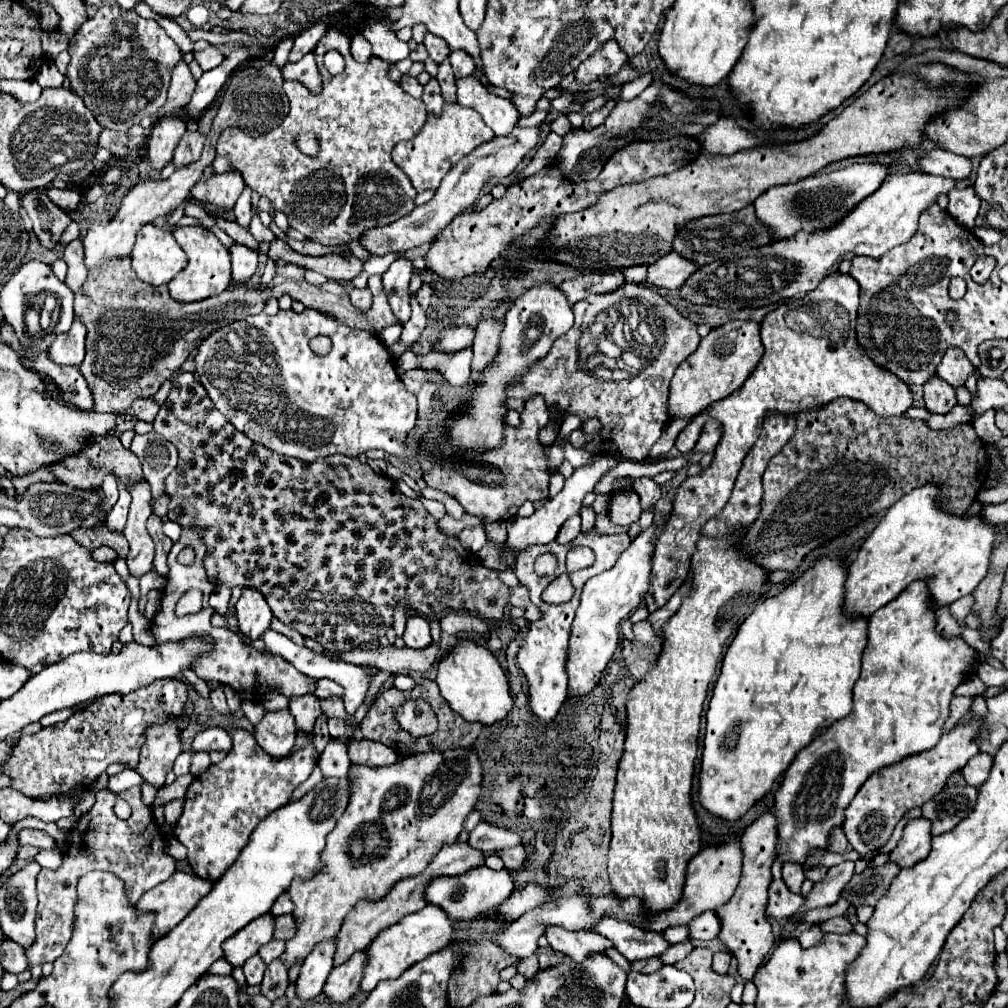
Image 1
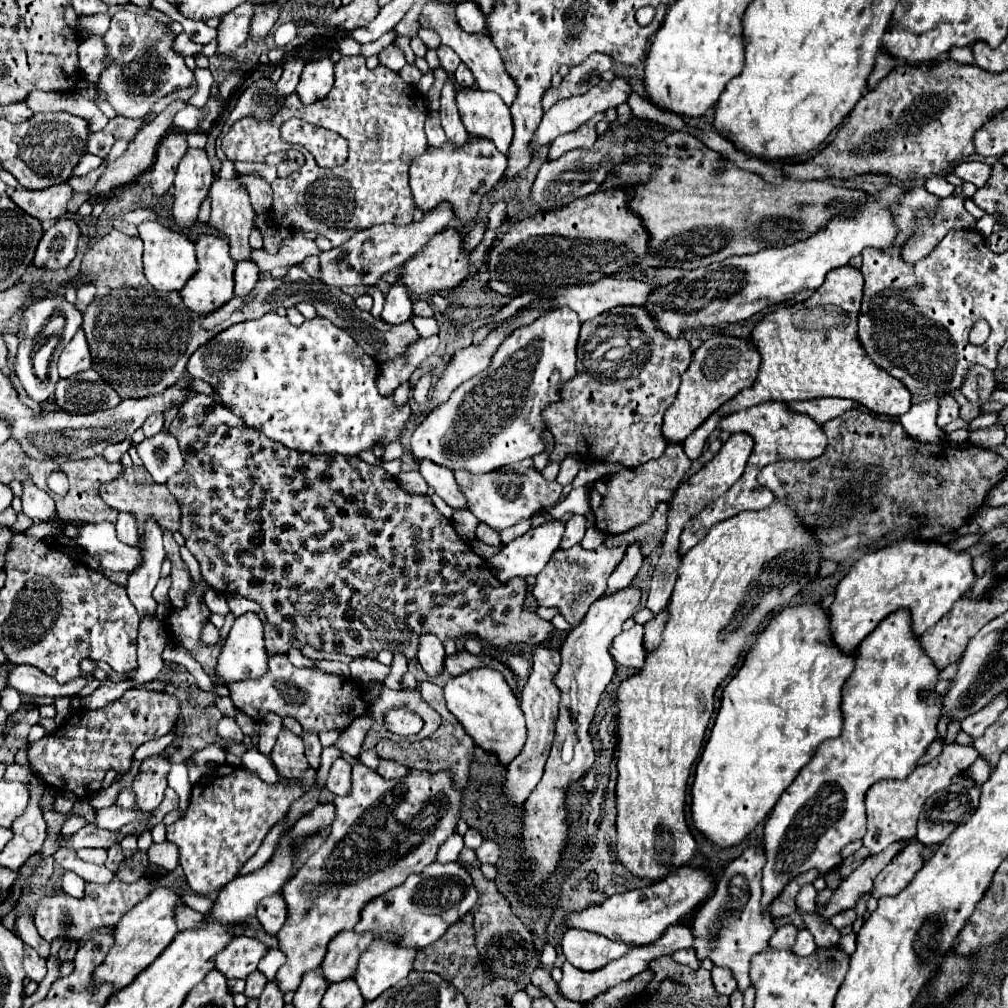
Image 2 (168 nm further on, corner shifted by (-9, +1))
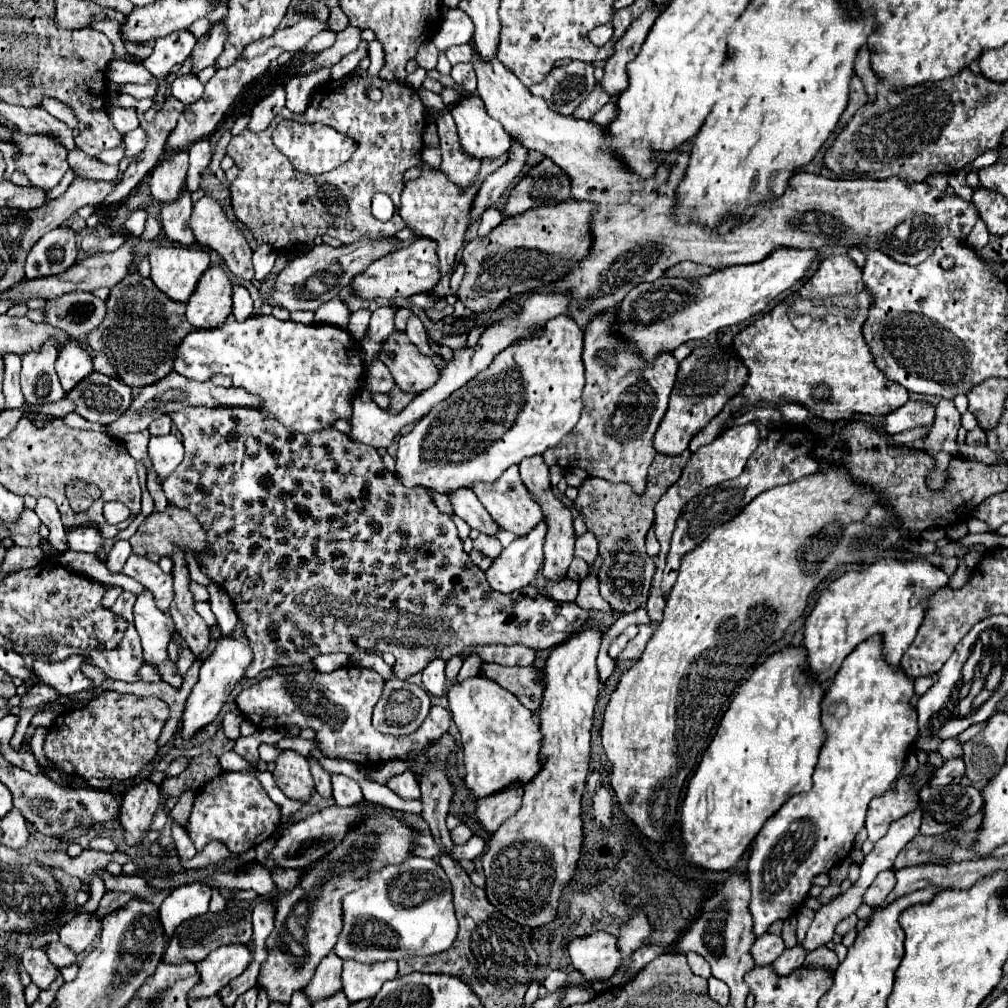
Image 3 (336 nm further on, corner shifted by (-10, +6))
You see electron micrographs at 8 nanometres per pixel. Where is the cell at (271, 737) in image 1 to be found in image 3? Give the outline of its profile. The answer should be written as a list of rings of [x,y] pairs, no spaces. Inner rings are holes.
[[[282,750],[276,758],[274,780],[280,790],[292,800],[310,800],[314,780],[308,768],[308,760],[294,750]]]

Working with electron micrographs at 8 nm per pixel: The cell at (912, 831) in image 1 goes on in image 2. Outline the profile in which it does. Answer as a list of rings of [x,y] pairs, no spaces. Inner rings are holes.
[[[911,841],[875,879],[871,897],[881,899],[881,897],[893,897],[897,895],[911,879],[913,875],[923,867],[921,859],[921,849],[923,845],[917,841]]]

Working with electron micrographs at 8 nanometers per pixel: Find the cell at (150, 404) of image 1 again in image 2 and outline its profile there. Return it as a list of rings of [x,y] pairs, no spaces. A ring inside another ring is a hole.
[[[161,413],[151,415],[151,417],[145,421],[145,425],[143,425],[143,433],[145,433],[147,437],[153,437],[153,435],[157,435],[157,433],[161,433],[161,431],[163,431],[163,415],[161,415]]]

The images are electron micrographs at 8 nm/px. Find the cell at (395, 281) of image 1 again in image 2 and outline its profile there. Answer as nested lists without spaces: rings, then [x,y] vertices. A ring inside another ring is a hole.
[[[397,281],[391,285],[389,295],[385,297],[385,307],[381,313],[381,321],[389,325],[399,325],[411,319],[411,299],[409,291]]]

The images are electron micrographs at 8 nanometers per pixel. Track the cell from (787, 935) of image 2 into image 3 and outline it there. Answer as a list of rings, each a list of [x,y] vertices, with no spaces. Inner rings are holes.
[[[762,934],[758,936],[756,944],[752,946],[752,954],[756,964],[770,964],[774,962],[784,950],[784,940],[782,936],[774,936],[774,934]]]

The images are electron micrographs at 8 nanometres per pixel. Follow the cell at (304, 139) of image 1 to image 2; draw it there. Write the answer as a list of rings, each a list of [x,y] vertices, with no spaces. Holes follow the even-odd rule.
[[[289,119],[281,127],[281,139],[293,145],[303,145],[317,161],[319,167],[331,169],[347,159],[347,141],[323,127],[309,125],[301,119]]]

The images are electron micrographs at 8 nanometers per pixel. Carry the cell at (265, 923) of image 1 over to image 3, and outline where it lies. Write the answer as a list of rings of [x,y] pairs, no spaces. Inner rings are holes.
[[[226,944],[210,952],[204,960],[196,964],[200,984],[194,988],[194,998],[220,992],[232,978],[240,976],[252,960],[254,954],[246,944]]]

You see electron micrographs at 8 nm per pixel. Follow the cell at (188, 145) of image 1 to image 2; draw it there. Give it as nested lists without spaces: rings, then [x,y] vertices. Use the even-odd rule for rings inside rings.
[[[189,149],[183,157],[173,191],[173,219],[179,229],[187,229],[199,221],[199,207],[215,181],[209,159],[203,149]]]

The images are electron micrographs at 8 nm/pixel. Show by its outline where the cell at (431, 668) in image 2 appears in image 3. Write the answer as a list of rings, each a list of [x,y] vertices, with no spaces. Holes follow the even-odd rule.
[[[434,658],[422,670],[422,686],[430,694],[434,694],[434,696],[446,694],[446,674],[444,674],[444,668],[446,668],[446,662],[442,658]]]

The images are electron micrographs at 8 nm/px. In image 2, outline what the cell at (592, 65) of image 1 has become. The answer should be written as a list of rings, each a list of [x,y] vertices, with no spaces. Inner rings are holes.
[[[593,53],[589,55],[583,63],[571,67],[571,71],[563,77],[559,87],[549,87],[541,99],[543,111],[549,111],[551,105],[555,105],[561,99],[573,97],[573,95],[585,95],[589,87],[597,85],[601,81],[601,75],[611,69],[613,59],[603,55],[603,53]]]

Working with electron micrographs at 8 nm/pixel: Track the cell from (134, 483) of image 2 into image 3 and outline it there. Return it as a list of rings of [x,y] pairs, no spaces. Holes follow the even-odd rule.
[[[168,504],[166,512],[154,510],[150,516],[146,516],[146,520],[138,526],[136,534],[130,538],[130,544],[132,544],[134,554],[156,552],[160,556],[170,556],[172,546],[180,546],[182,550],[190,548],[194,552],[200,552],[200,550],[204,550],[204,544],[206,544],[206,532],[202,530],[202,526],[194,518],[194,514],[190,514],[188,510],[178,508],[174,504]]]

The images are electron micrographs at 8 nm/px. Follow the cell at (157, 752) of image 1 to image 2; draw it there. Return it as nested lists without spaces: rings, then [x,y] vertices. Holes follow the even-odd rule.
[[[153,755],[143,761],[141,773],[131,783],[131,791],[137,799],[137,807],[133,807],[133,811],[149,813],[159,807],[163,801],[163,791],[167,789],[169,767],[171,763],[163,755]]]

